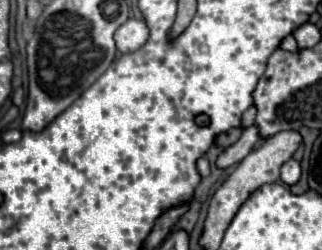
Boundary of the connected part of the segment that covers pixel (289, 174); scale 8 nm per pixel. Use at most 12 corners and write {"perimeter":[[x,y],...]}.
{"perimeter":[[294,158],[284,162],[280,178],[288,186],[300,178],[300,164]]}

